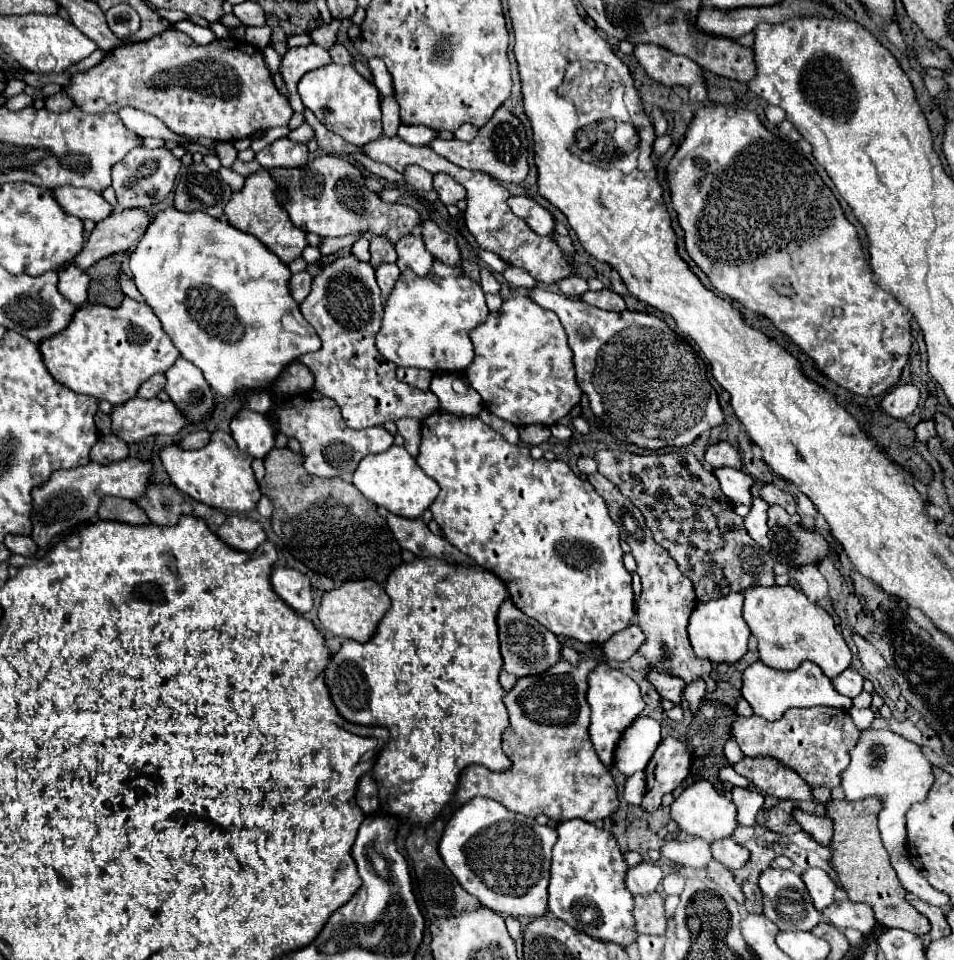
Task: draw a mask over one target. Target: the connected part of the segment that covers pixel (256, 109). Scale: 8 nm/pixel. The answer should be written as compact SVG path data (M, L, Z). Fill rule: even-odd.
M166 29L148 41L114 47L94 69L72 75L72 85L64 89L72 95L76 107L86 113L118 113L122 107L134 107L156 115L176 135L208 137L216 141L236 141L268 127L286 127L294 115L288 99L274 87L272 75L258 47L234 37L196 45L178 29Z

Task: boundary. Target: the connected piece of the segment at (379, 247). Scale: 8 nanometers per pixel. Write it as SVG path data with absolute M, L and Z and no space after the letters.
M368 235L368 241L370 241L370 253L372 253L372 259L370 259L372 267L376 267L376 263L394 263L398 259L394 243L390 243L388 237Z

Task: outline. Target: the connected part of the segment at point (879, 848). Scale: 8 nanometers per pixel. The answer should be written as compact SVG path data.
M868 797L862 801L828 801L824 805L826 817L834 823L834 835L830 841L830 867L838 873L838 879L848 893L848 899L854 903L866 903L872 907L878 923L886 927L898 927L912 931L916 935L924 935L930 931L930 921L918 913L906 899L906 889L896 877L896 871L890 863L890 855L884 849L878 833L878 813L882 809L882 801L876 797Z

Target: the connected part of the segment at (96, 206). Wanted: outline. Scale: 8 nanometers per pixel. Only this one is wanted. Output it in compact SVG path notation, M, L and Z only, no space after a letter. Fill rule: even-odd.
M60 187L54 191L54 195L60 199L60 205L76 215L78 219L92 219L94 223L106 219L114 209L112 205L96 191L92 189L78 189L78 187Z

